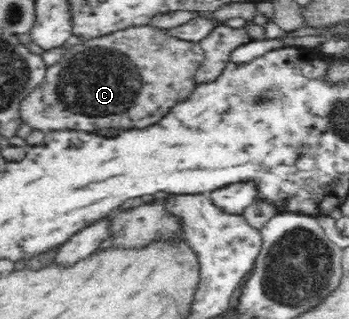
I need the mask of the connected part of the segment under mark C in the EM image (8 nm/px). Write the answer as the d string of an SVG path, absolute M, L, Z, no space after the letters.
M149 24L133 26L105 36L89 38L72 46L59 62L50 66L44 82L21 104L21 119L33 129L47 132L97 132L99 128L124 131L142 129L157 123L178 103L191 96L197 86L195 74L205 60L200 42L169 38L165 31Z

